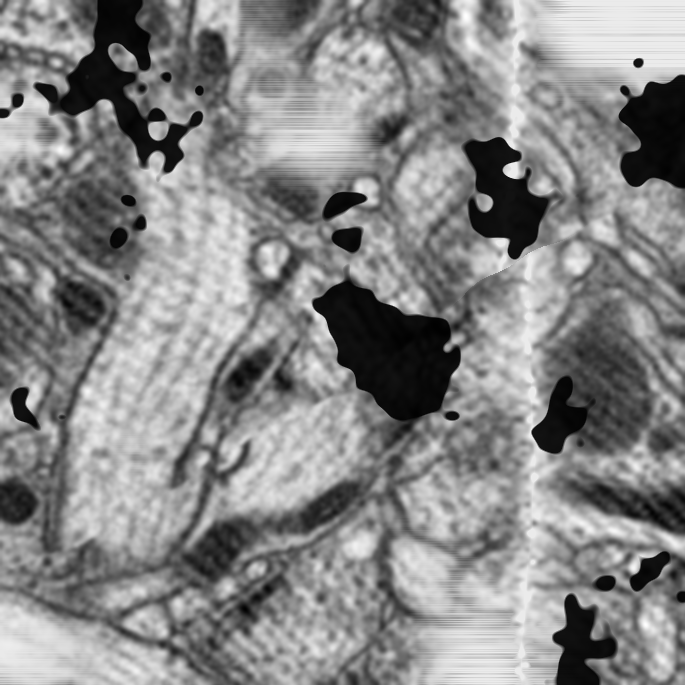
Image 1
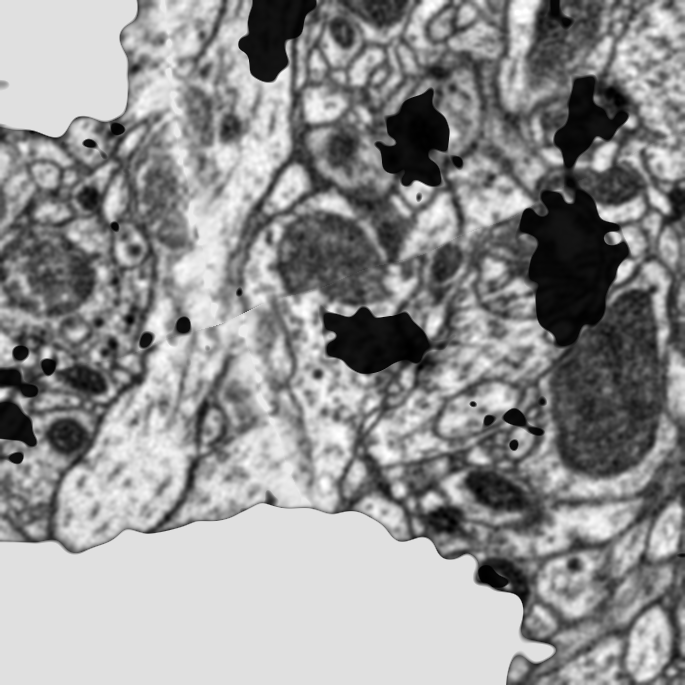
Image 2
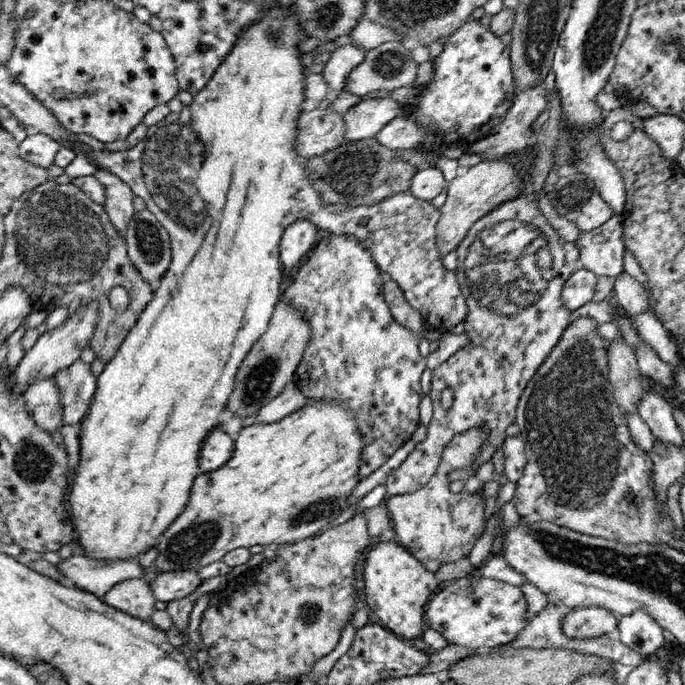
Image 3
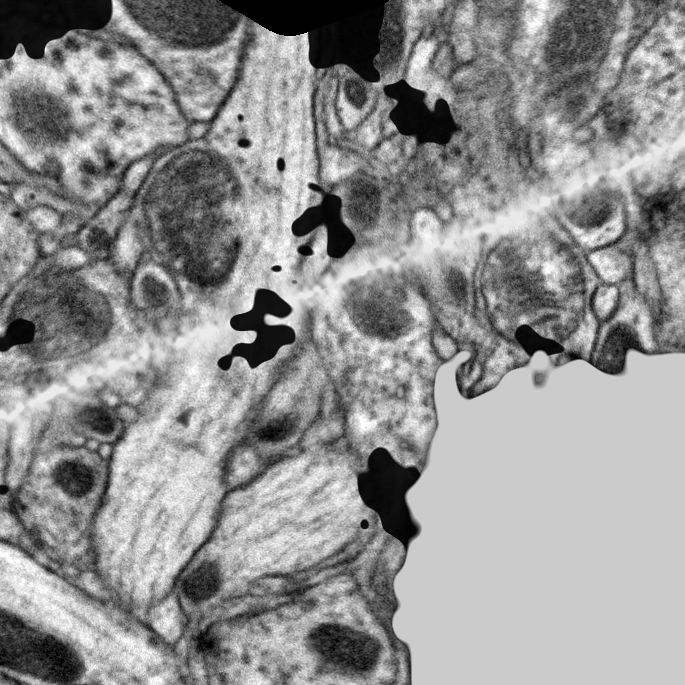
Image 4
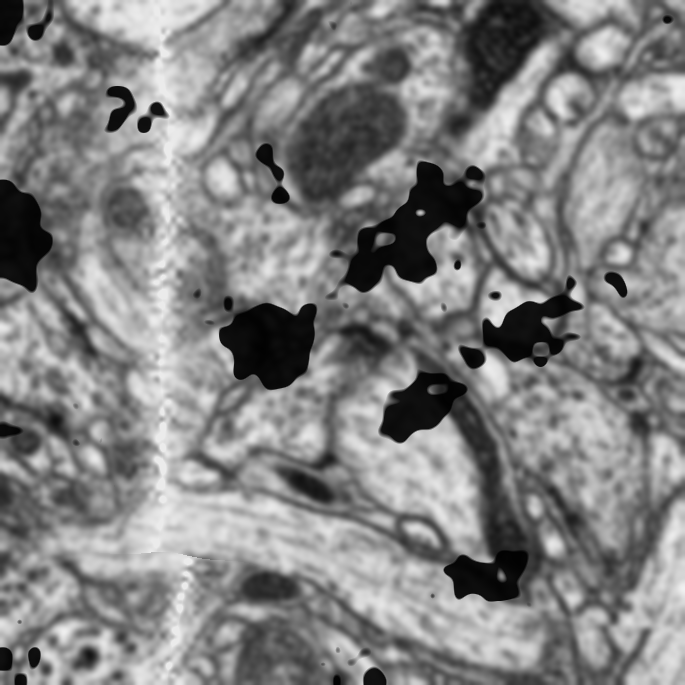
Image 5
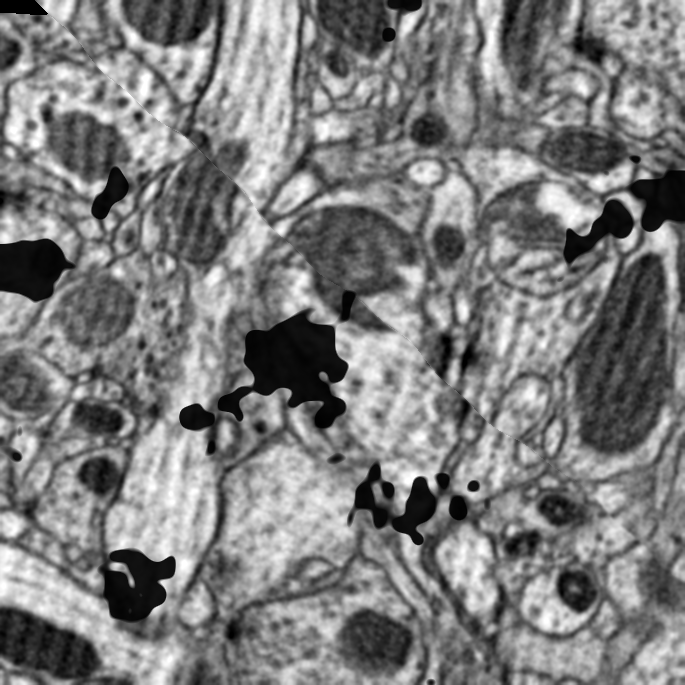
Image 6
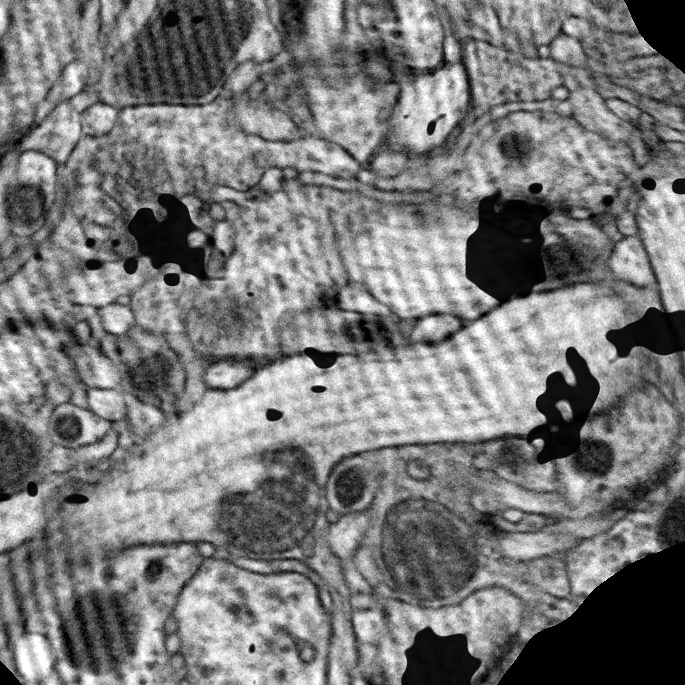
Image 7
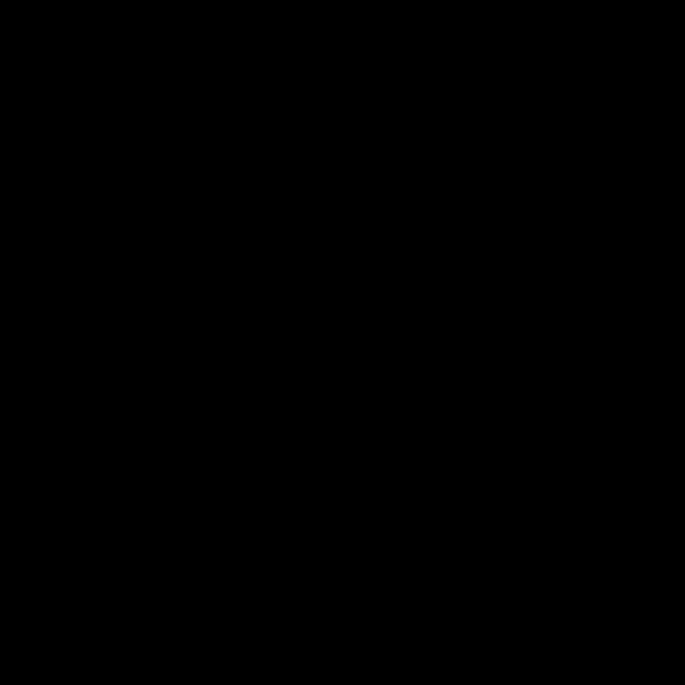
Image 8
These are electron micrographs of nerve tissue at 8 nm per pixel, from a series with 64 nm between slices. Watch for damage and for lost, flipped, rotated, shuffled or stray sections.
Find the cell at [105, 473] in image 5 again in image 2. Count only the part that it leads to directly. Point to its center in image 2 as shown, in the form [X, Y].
[358, 75]

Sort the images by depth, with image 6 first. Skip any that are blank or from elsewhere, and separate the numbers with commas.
6, 2, 4, 7, 3, 1, 5

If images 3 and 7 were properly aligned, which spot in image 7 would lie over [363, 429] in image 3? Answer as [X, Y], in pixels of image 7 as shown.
[325, 223]

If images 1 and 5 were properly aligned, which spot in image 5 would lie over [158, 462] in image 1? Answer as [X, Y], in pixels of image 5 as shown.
[406, 564]

